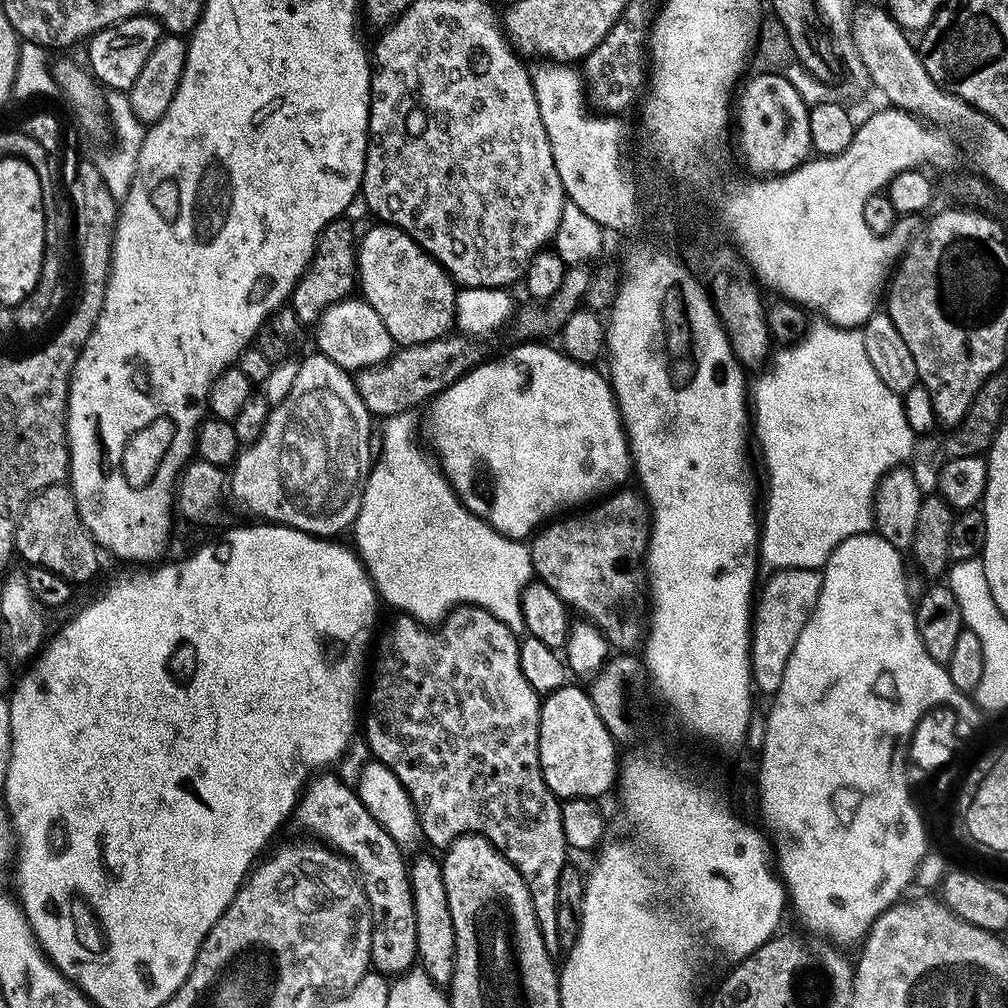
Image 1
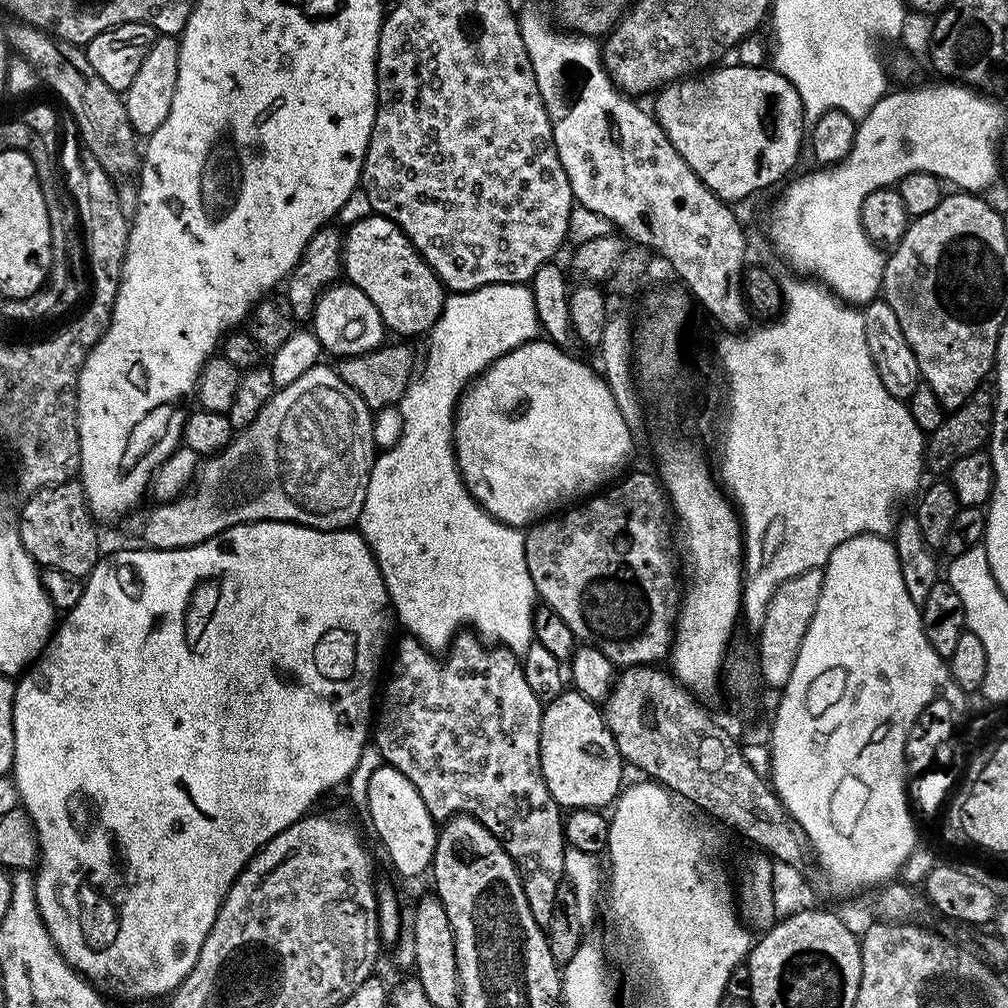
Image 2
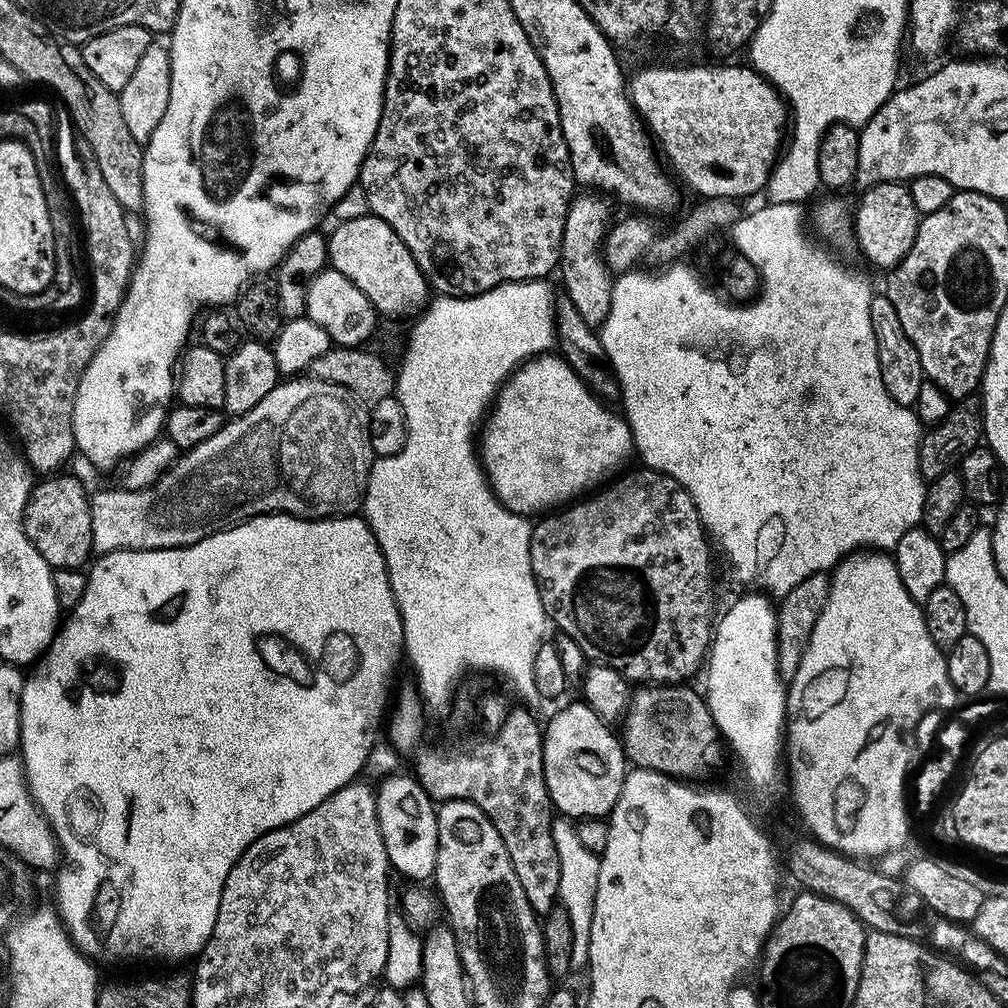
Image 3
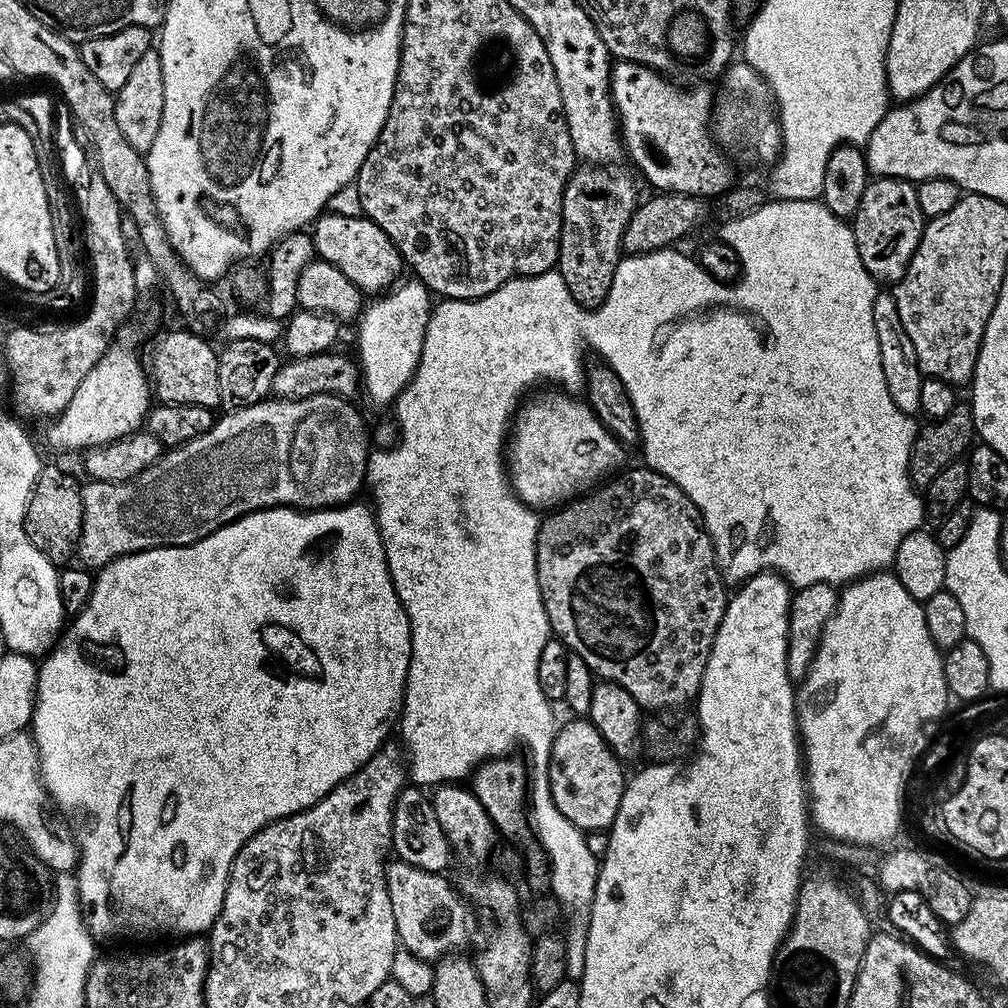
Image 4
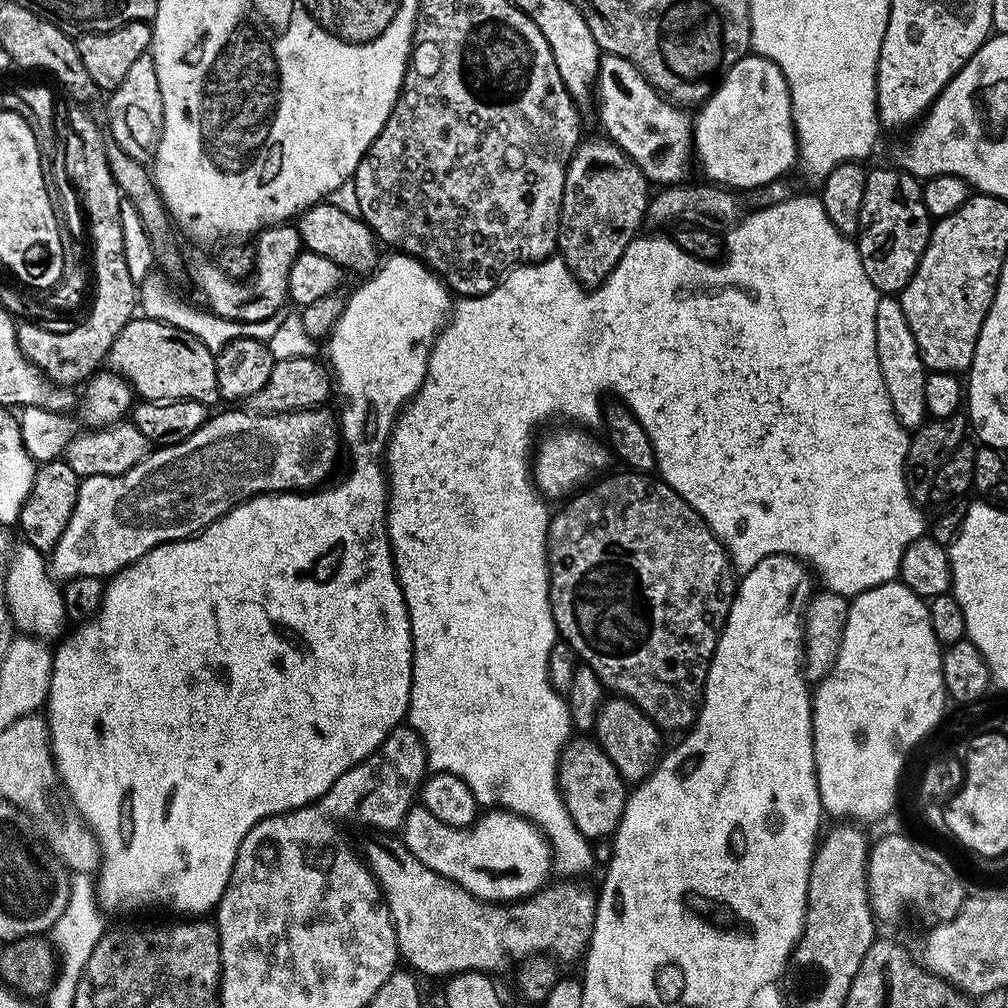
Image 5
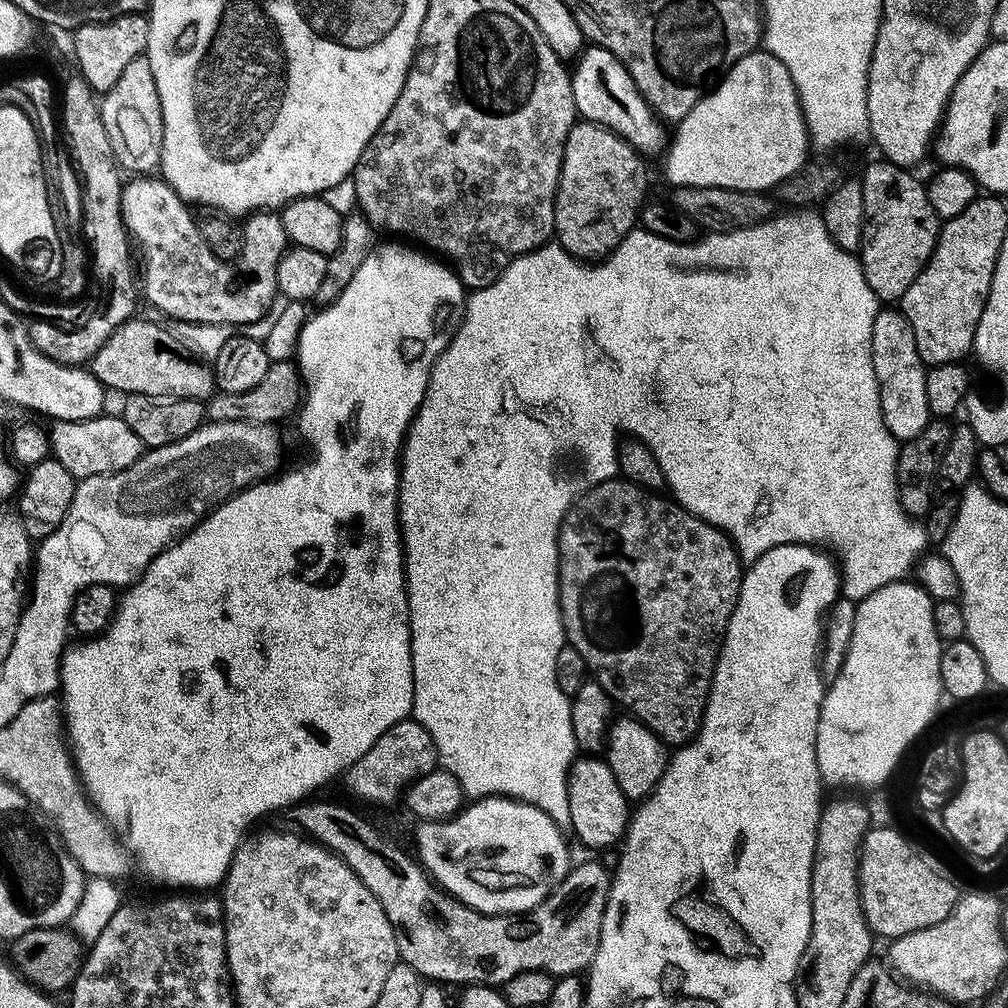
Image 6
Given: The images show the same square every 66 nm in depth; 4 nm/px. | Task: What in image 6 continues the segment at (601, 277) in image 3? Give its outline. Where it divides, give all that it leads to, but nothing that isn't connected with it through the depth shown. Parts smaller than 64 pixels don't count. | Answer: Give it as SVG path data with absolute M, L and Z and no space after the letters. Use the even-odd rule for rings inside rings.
M602 124L572 125L564 147L564 161L554 202L554 240L571 256L599 262L610 255L637 227L648 192L645 157L630 142Z

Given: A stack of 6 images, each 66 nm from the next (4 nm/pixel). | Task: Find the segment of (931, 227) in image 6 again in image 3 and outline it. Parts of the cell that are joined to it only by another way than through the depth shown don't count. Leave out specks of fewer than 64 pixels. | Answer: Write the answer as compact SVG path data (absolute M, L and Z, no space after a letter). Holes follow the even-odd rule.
M894 180L877 182L863 189L864 197L860 200L856 212L854 208L854 236L860 246L860 252L876 268L891 270L910 254L910 246L914 246L914 238L918 234L922 214L914 206L914 198L910 198L908 184Z

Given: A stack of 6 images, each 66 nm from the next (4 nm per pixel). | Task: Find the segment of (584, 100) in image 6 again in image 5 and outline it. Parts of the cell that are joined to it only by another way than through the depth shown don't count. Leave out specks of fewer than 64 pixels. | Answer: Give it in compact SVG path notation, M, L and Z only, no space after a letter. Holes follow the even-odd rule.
M601 55L594 100L600 103L603 135L640 167L649 182L657 180L657 185L667 186L681 183L687 177L684 175L688 172L688 159L691 161L694 156L693 117L687 116L683 107L661 96L626 58Z

